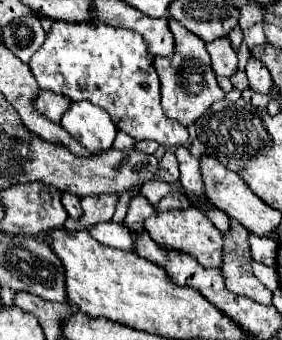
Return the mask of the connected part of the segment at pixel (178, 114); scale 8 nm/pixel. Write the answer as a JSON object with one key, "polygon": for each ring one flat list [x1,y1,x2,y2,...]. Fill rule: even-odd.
{"polygon":[[173,18,169,28,175,38,175,56,155,58,155,70,161,80,161,106,169,118,181,122,183,126,191,126,215,100,225,98,225,92,219,88,215,80,215,72,211,68,205,42,199,36,187,32,187,28,177,24,177,20]]}

